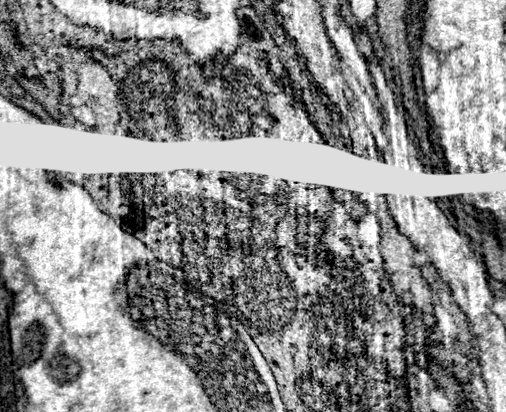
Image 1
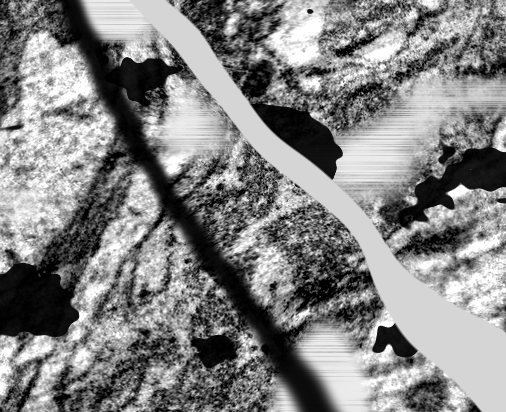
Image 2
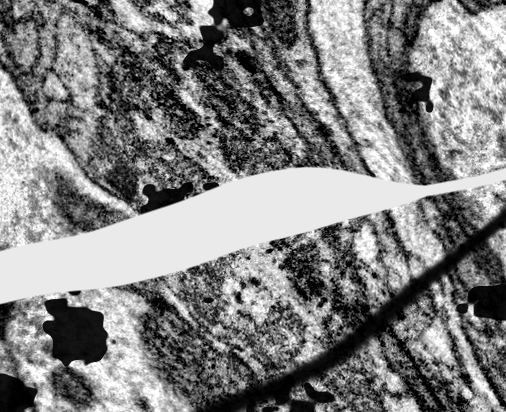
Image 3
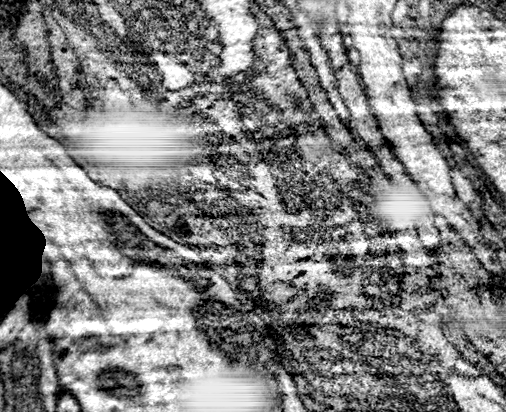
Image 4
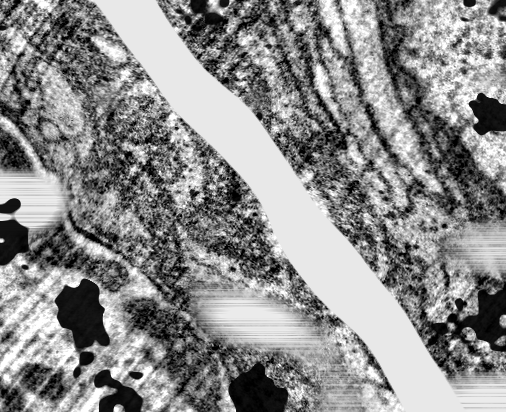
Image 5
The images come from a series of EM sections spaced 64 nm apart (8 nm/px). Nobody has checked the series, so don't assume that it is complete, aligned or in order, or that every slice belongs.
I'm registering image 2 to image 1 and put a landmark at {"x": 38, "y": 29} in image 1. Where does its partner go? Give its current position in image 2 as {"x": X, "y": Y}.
{"x": 465, "y": 30}

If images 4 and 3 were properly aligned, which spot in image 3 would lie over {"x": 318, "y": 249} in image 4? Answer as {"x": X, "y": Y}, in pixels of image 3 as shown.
{"x": 276, "y": 272}

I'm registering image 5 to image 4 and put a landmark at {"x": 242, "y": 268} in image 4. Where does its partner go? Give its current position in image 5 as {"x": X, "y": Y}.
{"x": 160, "y": 256}

